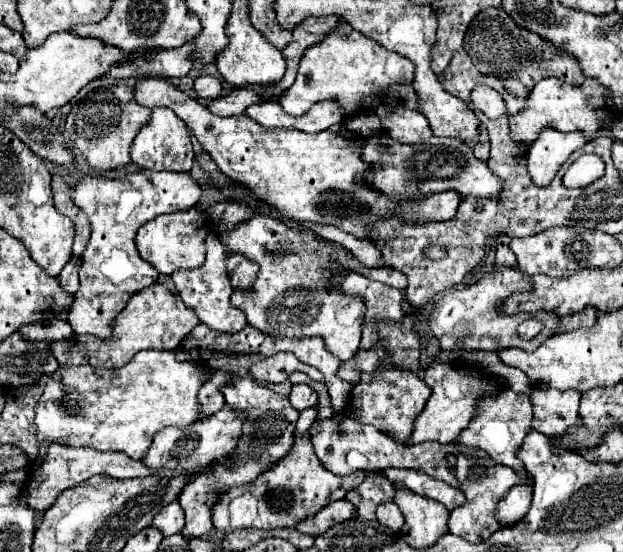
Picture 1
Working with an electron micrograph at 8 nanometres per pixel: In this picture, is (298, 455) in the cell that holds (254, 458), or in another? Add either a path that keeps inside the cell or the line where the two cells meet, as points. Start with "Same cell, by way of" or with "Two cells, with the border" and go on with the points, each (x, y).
Two cells, with the border (254, 483), (262, 472), (276, 466), (283, 457), (287, 456), (289, 449), (294, 443), (296, 424)

